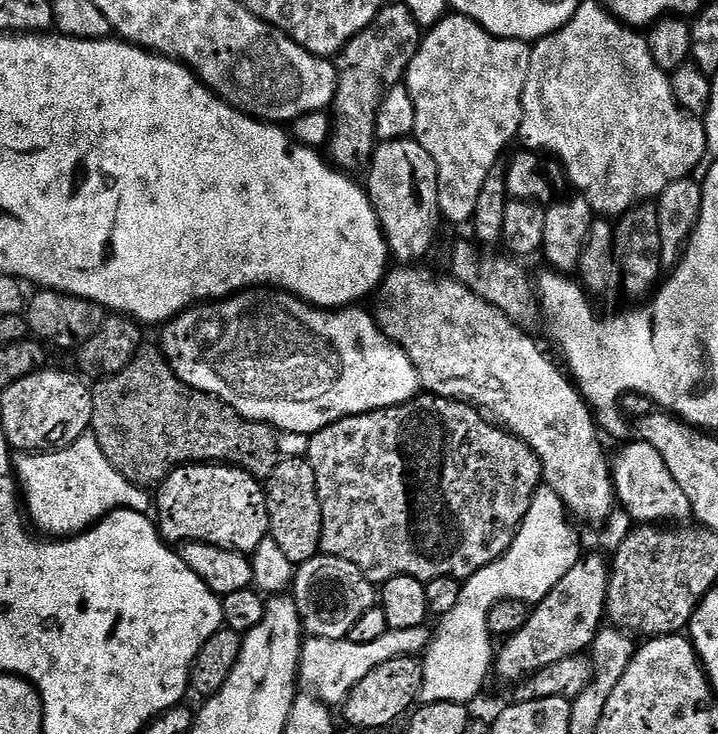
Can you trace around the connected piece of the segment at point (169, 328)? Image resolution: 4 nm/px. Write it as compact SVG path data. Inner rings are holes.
M257 286L249 288L243 292L237 292L235 296L225 296L222 300L213 300L202 304L193 304L180 315L175 316L173 320L163 325L158 341L164 357L168 360L168 365L178 374L186 386L194 386L194 390L202 390L211 396L217 396L222 402L226 402L234 410L238 410L240 416L245 416L247 420L259 420L261 424L271 424L273 428L280 432L293 432L303 436L311 436L312 433L330 426L347 416L357 416L366 414L374 410L382 410L390 406L405 404L408 400L413 400L415 396L421 395L422 385L420 375L410 362L406 350L402 350L391 338L380 329L376 323L376 317L371 311L363 312L363 307L349 306L346 308L316 308L313 304L301 300L292 292L285 292L278 288L267 286Z

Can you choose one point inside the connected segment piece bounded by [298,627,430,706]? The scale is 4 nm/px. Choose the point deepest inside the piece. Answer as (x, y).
(329, 668)

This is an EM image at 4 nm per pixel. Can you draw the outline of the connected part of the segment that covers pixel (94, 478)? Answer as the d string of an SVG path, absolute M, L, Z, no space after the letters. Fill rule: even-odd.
M91 434L57 452L21 452L15 457L14 471L27 519L31 523L33 520L48 538L67 538L84 532L119 508L145 514L154 508L153 497L118 474Z

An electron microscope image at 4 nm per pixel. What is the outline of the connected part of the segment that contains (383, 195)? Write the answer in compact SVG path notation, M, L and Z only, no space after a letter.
M414 138L406 140L385 140L377 143L376 153L372 155L372 163L367 169L368 184L366 191L380 220L380 229L388 243L388 251L393 261L404 266L412 266L420 260L436 244L436 235L440 232L442 217L438 206L438 166L426 150Z

